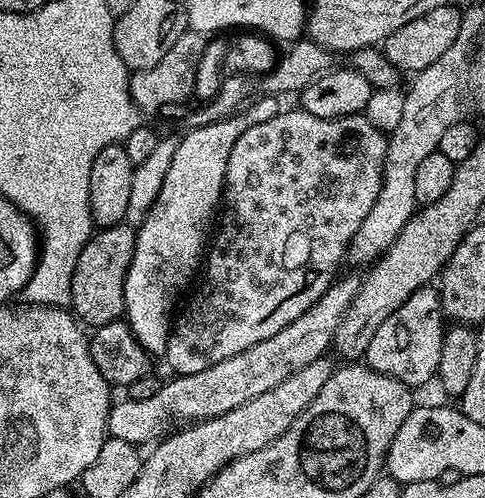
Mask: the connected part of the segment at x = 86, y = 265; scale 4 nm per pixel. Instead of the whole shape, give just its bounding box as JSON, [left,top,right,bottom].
[69,221,135,328]

